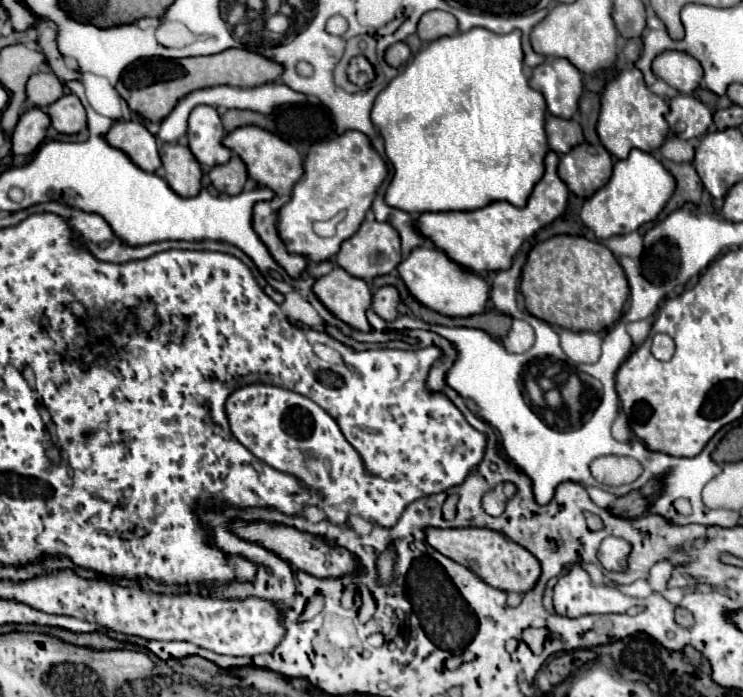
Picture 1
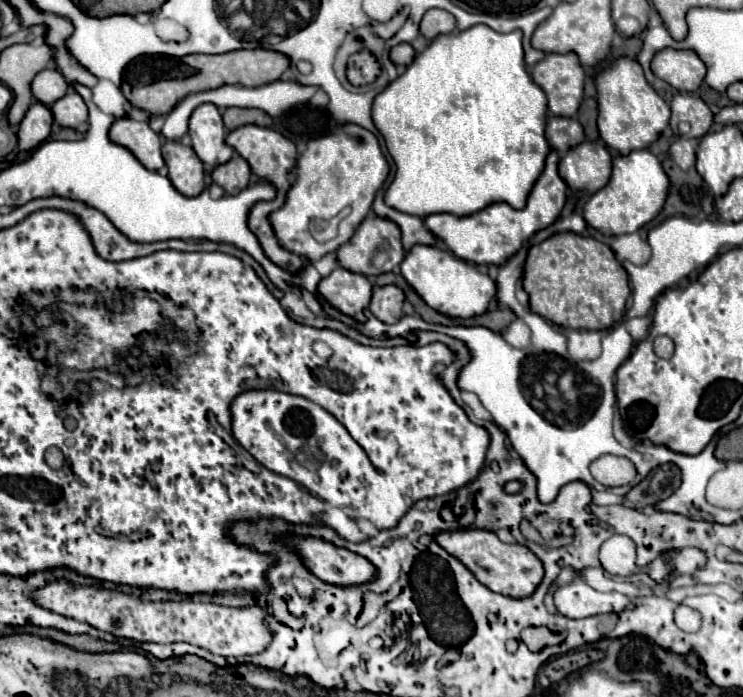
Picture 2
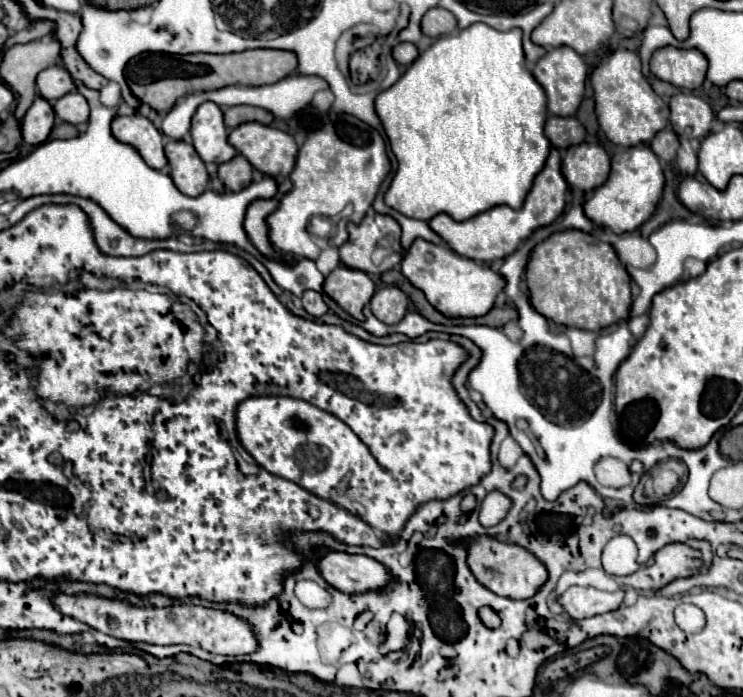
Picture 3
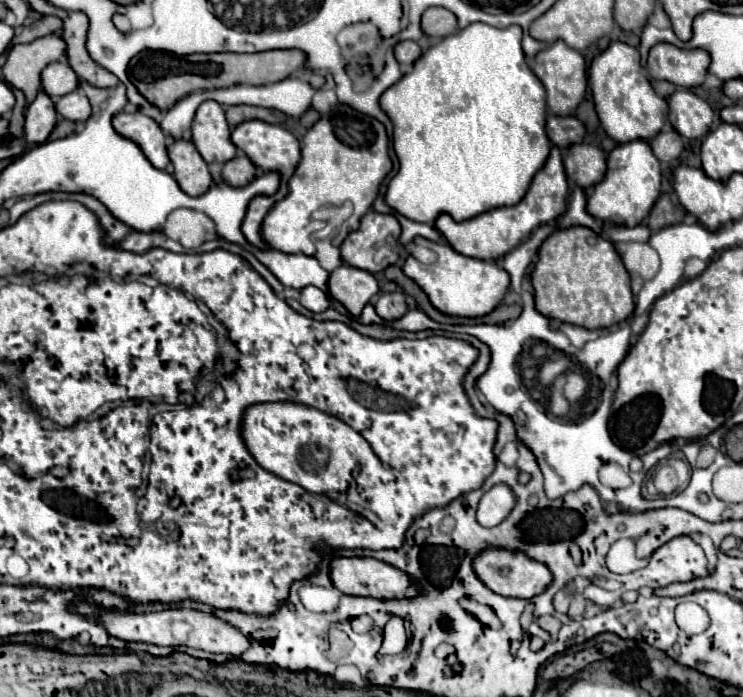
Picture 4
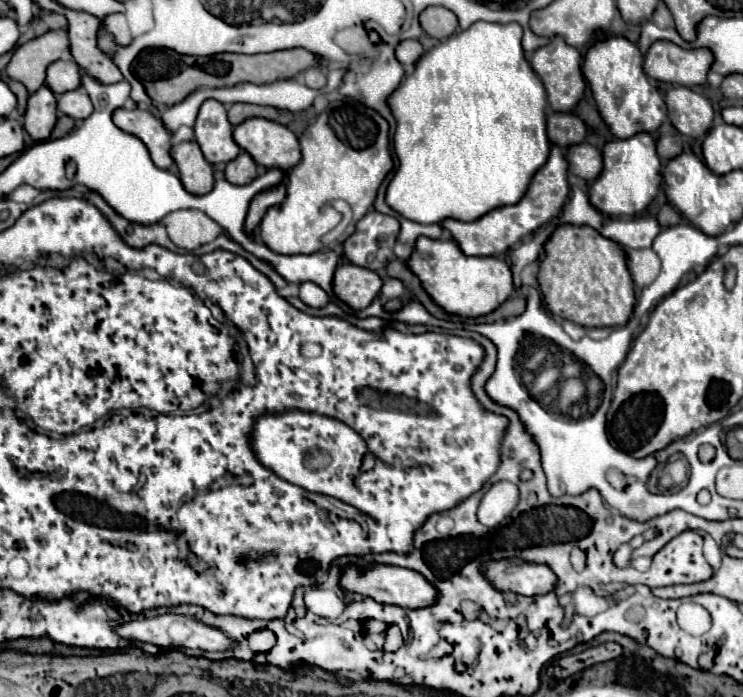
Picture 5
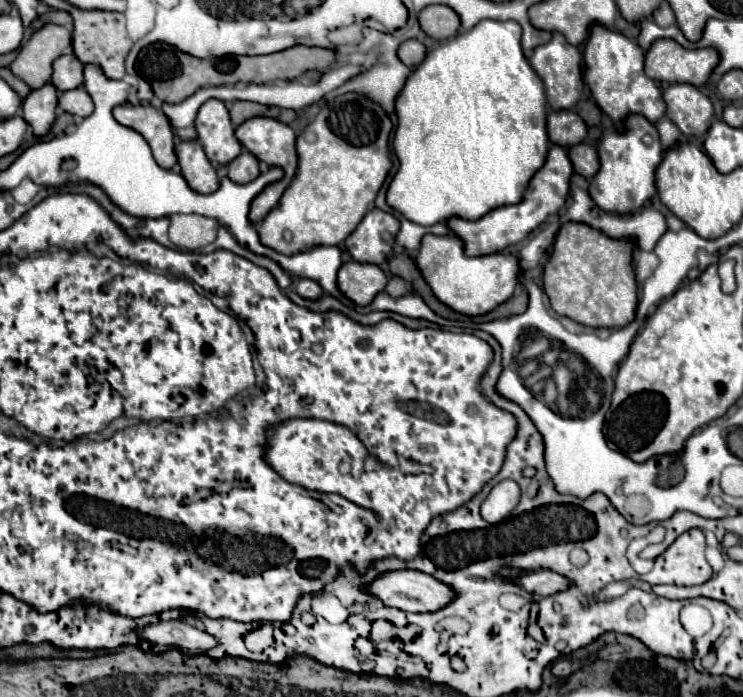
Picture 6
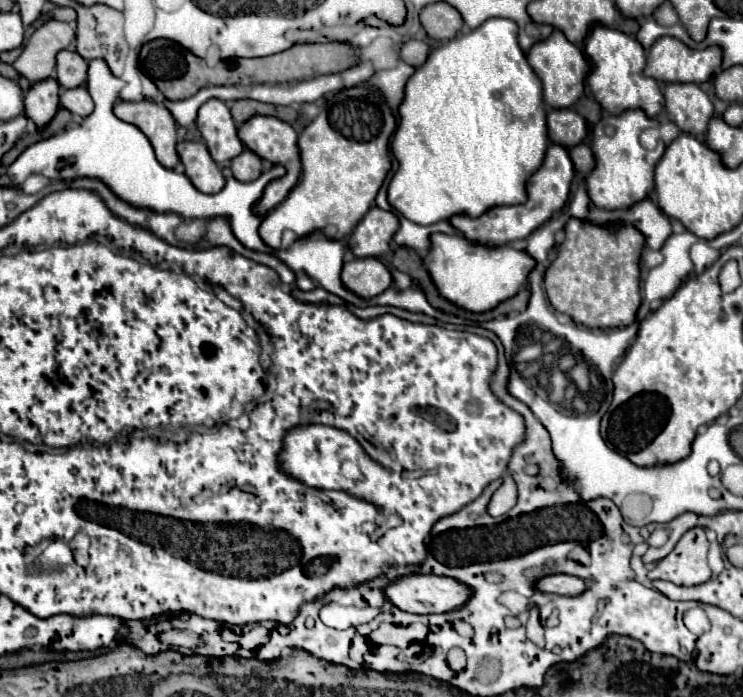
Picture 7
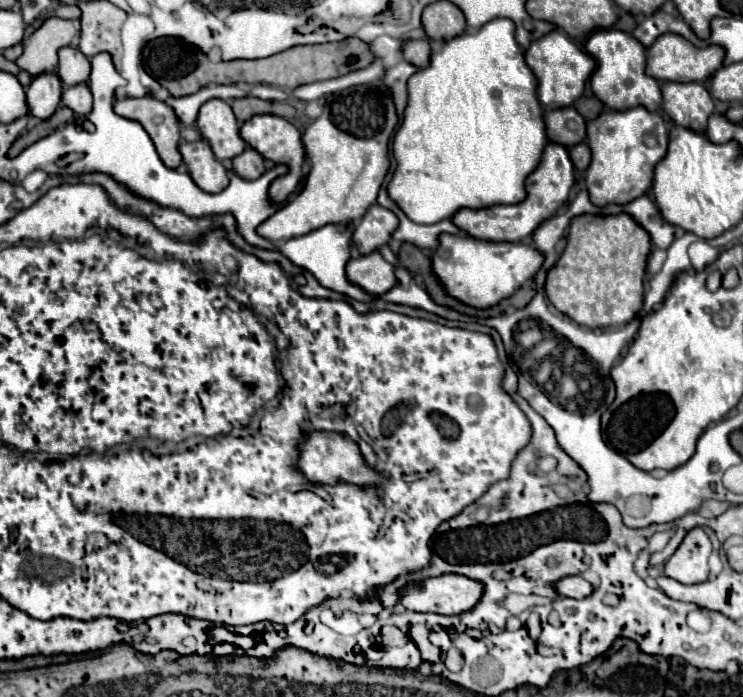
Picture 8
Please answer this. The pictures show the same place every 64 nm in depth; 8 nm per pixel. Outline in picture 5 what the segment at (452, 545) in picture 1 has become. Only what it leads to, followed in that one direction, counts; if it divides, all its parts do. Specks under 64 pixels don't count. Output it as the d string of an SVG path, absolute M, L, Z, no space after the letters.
M516 558L484 562L484 576L496 590L520 596L548 594L556 586L556 574L546 564L528 564Z

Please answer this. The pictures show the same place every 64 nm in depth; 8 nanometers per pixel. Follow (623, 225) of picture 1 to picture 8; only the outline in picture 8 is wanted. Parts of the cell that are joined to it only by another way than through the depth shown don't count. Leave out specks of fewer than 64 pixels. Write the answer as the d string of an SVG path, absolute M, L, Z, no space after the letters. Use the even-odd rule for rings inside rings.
M630 108L624 112L602 112L596 120L588 122L588 138L592 150L592 164L586 170L586 186L590 200L596 206L608 204L628 204L634 198L646 194L652 184L654 166L666 156L668 150L668 130L658 112L648 112L646 108ZM654 132L658 144L648 148L644 144L644 134Z

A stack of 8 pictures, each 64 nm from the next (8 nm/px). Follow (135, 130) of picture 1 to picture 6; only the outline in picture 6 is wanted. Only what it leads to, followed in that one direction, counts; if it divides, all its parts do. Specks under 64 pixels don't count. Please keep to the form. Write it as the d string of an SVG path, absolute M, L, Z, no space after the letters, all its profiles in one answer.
M150 104L144 106L116 106L114 118L118 124L136 130L144 136L148 146L152 148L154 160L160 168L172 168L176 164L174 154L174 132L164 116L164 112L156 110Z

